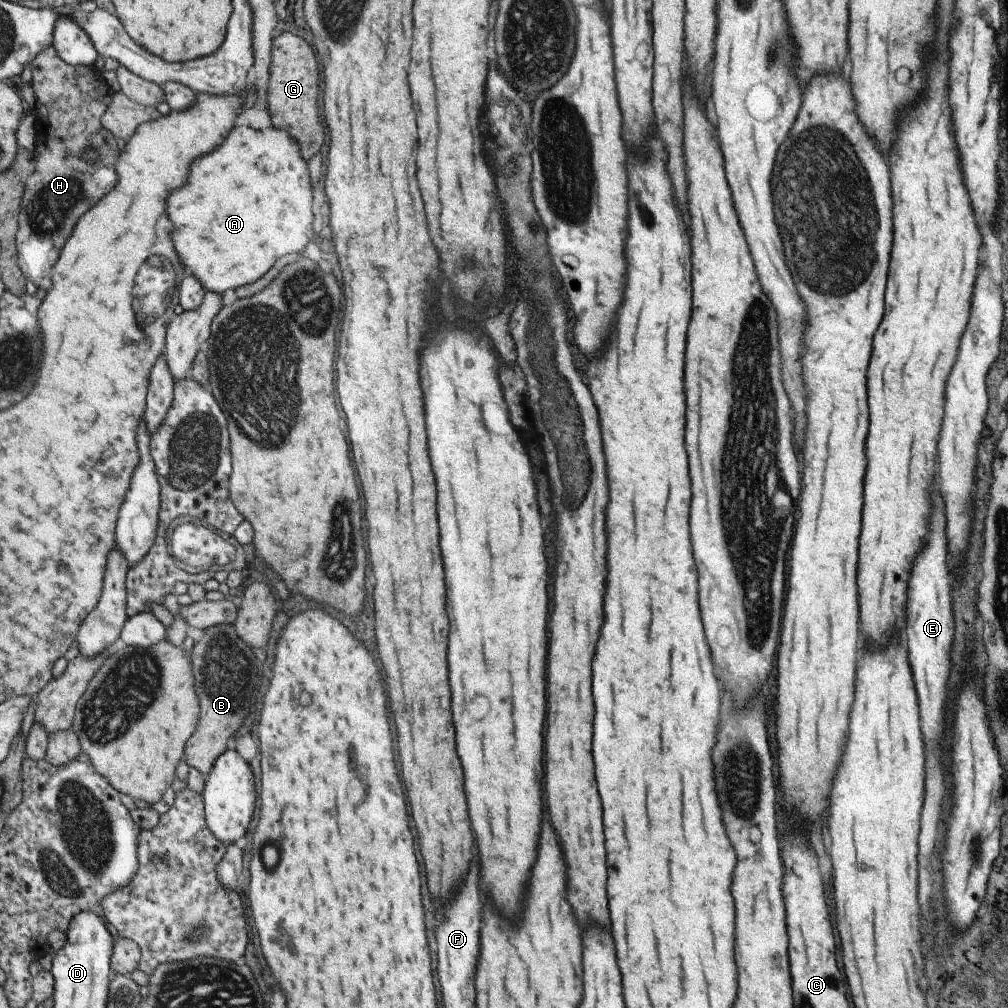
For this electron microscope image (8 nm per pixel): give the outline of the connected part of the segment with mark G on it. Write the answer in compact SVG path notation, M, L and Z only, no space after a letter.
M279 34L271 42L271 64L268 66L267 111L273 128L291 128L297 120L317 118L319 70L309 44L295 34Z

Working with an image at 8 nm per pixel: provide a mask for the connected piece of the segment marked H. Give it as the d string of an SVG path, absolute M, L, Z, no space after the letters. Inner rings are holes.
M52 45L35 58L30 79L38 116L34 154L39 158L39 170L27 182L17 242L19 268L38 290L45 291L53 288L53 268L67 240L78 228L79 220L117 186L117 164L121 154L115 136L102 124L114 99L99 70L67 64ZM89 148L99 152L97 162L85 158L85 150Z

